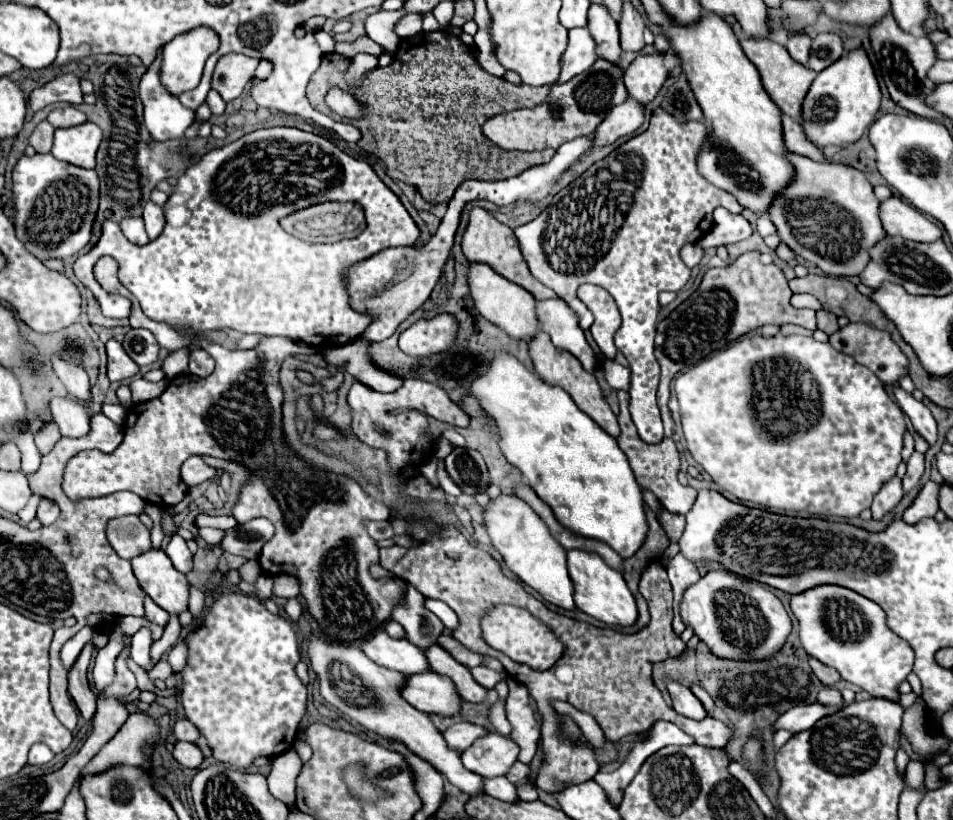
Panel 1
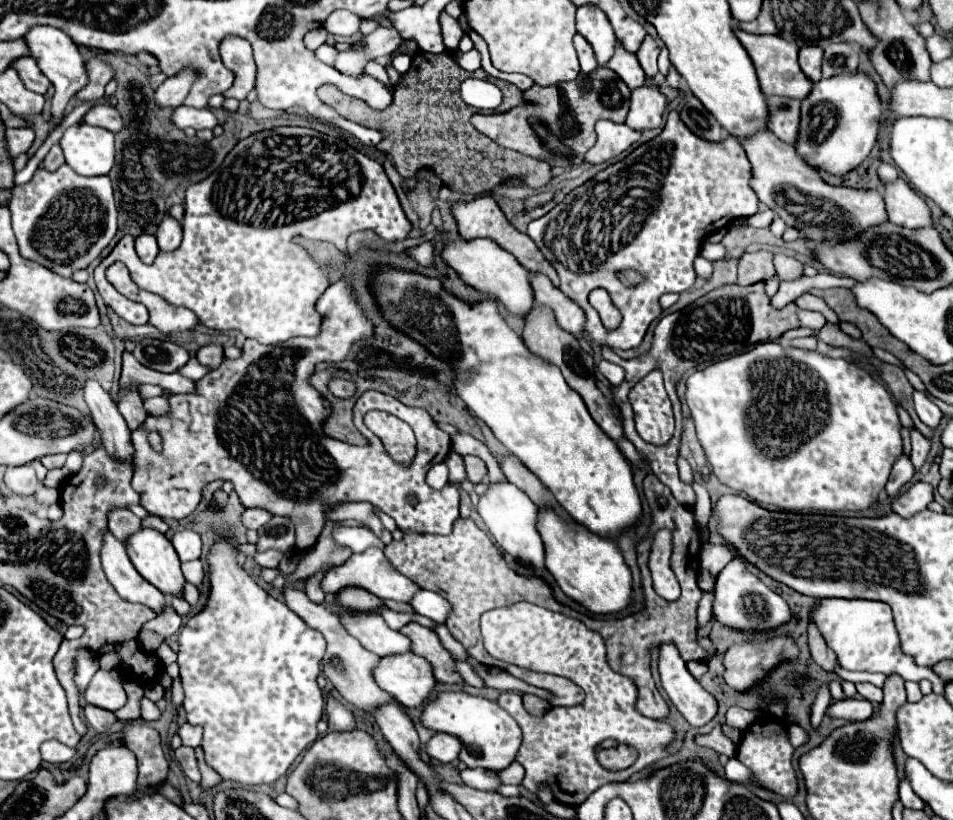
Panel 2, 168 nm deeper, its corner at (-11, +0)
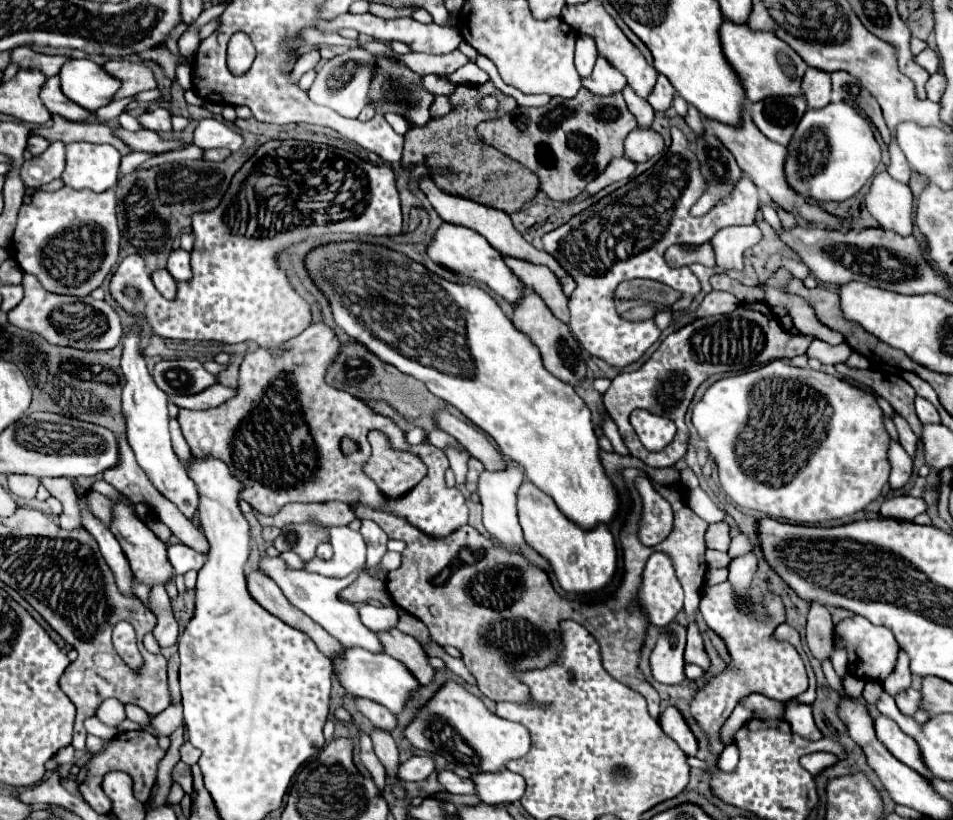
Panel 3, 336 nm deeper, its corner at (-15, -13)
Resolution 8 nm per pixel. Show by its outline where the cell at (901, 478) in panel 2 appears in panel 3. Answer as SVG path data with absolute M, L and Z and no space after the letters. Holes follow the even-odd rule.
M890 441L888 461L890 461L890 485L892 489L902 489L912 475L912 459L898 441Z

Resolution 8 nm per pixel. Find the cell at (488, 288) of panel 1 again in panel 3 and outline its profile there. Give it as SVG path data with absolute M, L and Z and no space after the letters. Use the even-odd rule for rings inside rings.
M442 223L438 227L438 231L434 233L430 245L428 245L428 257L434 263L452 269L454 273L470 277L470 279L474 279L478 283L486 283L494 293L502 295L512 305L514 305L514 301L520 299L520 293L524 291L522 289L524 285L520 283L520 279L504 265L502 255L492 245L488 245L488 241L480 233L476 233L476 231L468 229L468 227Z

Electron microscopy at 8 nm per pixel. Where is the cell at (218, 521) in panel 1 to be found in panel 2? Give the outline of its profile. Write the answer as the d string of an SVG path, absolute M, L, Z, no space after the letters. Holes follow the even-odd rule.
M252 508L252 510L244 510L244 514L242 514L242 524L244 524L246 528L258 530L258 528L264 526L270 518L272 518L270 512L264 512L264 510L260 510L260 508Z

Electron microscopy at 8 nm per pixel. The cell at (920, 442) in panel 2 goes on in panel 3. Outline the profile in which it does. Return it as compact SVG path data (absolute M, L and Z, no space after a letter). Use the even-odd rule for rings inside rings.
M894 413L892 421L894 421L896 429L898 429L898 443L900 443L900 445L902 445L902 447L908 451L908 455L910 455L910 457L914 457L914 455L916 455L918 437L912 433L910 425L906 423L906 419L902 419L898 413Z

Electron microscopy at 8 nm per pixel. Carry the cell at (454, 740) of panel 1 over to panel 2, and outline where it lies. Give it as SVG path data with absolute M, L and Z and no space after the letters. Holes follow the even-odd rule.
M440 732L440 734L436 734L436 736L428 742L426 752L428 752L432 758L440 760L440 762L452 762L452 760L458 758L460 748L462 748L462 742L460 742L458 736Z

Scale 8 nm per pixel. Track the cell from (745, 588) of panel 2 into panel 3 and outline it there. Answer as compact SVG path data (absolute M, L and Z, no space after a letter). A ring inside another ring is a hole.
M746 553L746 555L740 555L736 559L732 559L732 563L728 565L728 571L730 571L730 577L728 581L734 585L734 589L740 593L740 597L748 603L748 589L750 589L750 581L756 573L756 567L758 567L758 559L754 553Z

